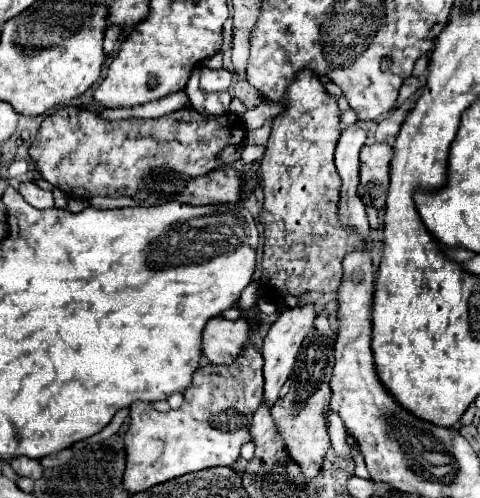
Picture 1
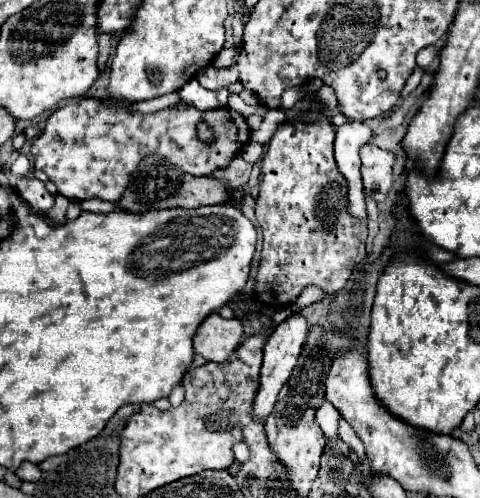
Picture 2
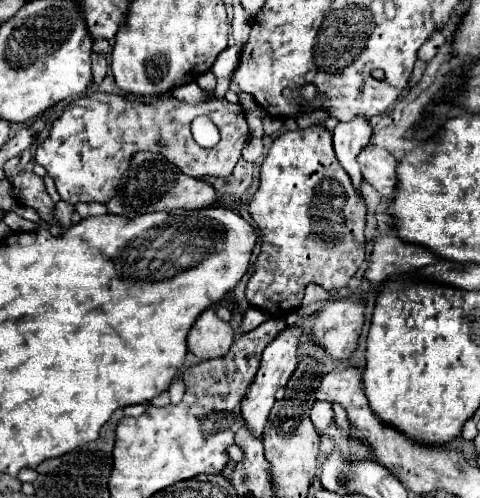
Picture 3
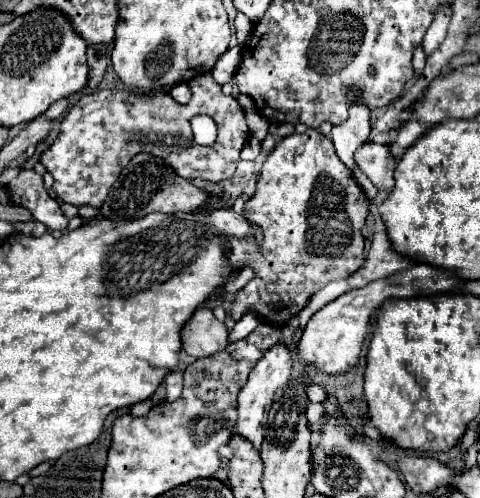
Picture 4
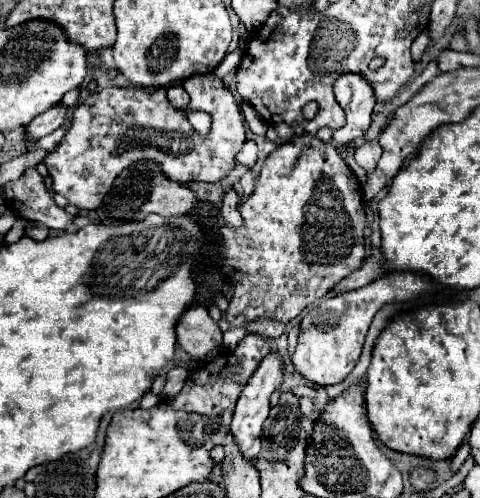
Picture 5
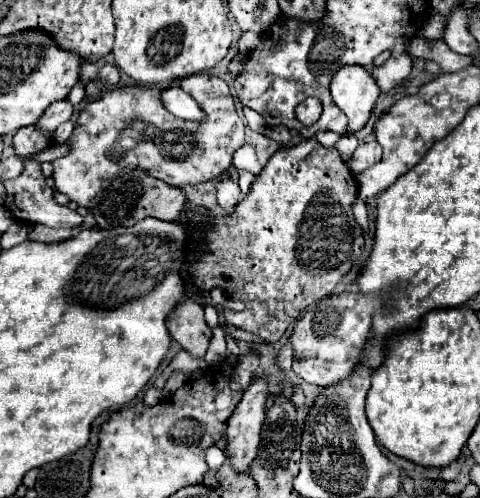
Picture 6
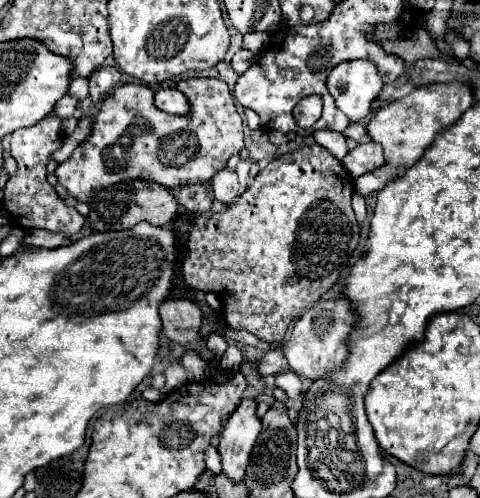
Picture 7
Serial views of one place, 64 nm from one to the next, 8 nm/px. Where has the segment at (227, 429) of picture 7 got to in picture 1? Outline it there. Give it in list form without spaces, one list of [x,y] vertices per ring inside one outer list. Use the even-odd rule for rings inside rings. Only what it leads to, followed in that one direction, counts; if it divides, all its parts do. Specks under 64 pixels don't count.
[[[300,306],[300,308],[292,308],[292,310],[284,310],[278,320],[272,324],[264,346],[262,346],[262,356],[264,356],[264,406],[274,406],[274,402],[278,400],[278,392],[282,388],[282,384],[288,380],[294,364],[296,364],[296,356],[298,350],[302,346],[302,340],[306,338],[306,334],[312,328],[316,314],[314,314],[314,306]]]

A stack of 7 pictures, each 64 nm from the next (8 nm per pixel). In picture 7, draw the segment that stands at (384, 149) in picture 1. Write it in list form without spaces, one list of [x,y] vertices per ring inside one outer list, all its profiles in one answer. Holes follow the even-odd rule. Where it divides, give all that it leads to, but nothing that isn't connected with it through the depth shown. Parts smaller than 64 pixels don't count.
[[[376,142],[358,144],[342,160],[342,166],[348,170],[348,174],[352,178],[358,178],[362,174],[374,172],[374,170],[378,170],[384,164],[386,164],[386,160],[384,160],[384,154],[382,154],[382,146],[376,144]]]

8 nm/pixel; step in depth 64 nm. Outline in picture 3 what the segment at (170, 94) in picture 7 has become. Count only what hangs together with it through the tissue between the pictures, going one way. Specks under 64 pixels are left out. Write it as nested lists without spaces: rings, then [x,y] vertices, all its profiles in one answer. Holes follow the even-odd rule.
[[[190,82],[190,84],[184,84],[184,86],[178,86],[172,90],[172,96],[182,100],[182,102],[190,102],[190,104],[196,104],[198,100],[204,100],[204,90],[200,86],[196,86],[196,82]]]

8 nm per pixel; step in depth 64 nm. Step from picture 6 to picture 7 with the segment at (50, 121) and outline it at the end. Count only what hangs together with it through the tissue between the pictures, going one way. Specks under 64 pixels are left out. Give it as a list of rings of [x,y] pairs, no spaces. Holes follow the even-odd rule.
[[[66,94],[58,100],[58,104],[54,106],[54,112],[58,112],[58,116],[62,116],[62,118],[70,118],[72,112],[76,110],[76,106],[78,106],[78,100],[74,96]]]

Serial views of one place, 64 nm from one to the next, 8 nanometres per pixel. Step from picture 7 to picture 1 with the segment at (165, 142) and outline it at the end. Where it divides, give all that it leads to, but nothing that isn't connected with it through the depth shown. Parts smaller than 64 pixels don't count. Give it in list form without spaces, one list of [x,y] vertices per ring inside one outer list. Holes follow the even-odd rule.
[[[78,106],[60,108],[54,110],[50,116],[46,116],[28,154],[36,162],[46,182],[64,190],[70,196],[88,200],[94,196],[128,196],[128,190],[136,190],[138,184],[142,184],[148,174],[163,166],[168,166],[175,174],[182,176],[204,176],[214,168],[218,168],[218,156],[226,146],[240,146],[246,136],[244,122],[232,112],[222,116],[202,116],[194,108],[182,108],[154,120],[138,120],[138,122],[142,124],[138,124],[140,132],[136,134],[136,128],[124,130],[122,128],[124,122],[112,124],[110,120],[100,118],[100,114],[94,110],[78,108]]]

